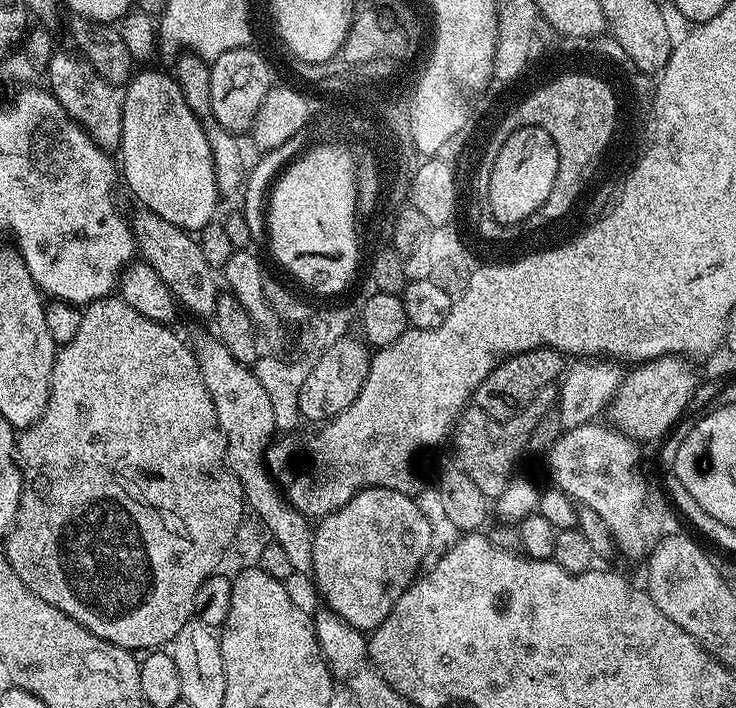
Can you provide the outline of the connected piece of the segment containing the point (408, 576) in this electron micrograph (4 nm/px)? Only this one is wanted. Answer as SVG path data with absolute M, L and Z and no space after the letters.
M364 488L357 496L350 498L350 502L346 502L346 506L342 506L338 510L331 512L329 516L323 517L319 521L320 525L315 525L312 538L314 542L314 558L312 559L311 579L316 579L316 588L320 591L320 596L325 600L327 611L338 614L338 618L342 618L350 626L354 626L359 632L371 634L375 632L385 618L390 614L390 610L394 610L394 602L398 602L398 598L402 598L404 591L409 588L412 581L416 579L421 571L420 563L424 559L429 559L428 551L432 548L432 524L428 521L428 516L422 509L416 505L417 501L413 497L402 494L398 490L390 490L389 488Z

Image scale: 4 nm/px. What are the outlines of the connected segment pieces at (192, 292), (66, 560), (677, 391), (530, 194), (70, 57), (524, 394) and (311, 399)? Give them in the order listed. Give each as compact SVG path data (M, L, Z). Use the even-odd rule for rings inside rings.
M140 210L137 213L136 217L134 215L131 217L130 223L139 259L150 265L158 274L158 278L162 278L162 282L166 282L177 305L183 311L185 308L190 315L197 316L205 322L211 321L218 306L218 298L222 295L222 284L218 279L217 269L216 272L212 269L203 246L196 241L197 237L158 218L158 214L147 210Z
M119 298L95 300L92 304L87 305L82 311L82 323L79 326L78 335L72 341L59 345L56 361L54 362L54 370L50 374L50 394L48 395L46 410L40 415L38 422L34 422L30 427L23 429L19 433L16 441L20 475L24 477L24 489L20 495L20 505L18 506L16 520L12 524L11 532L6 537L6 543L8 543L6 555L10 566L18 574L18 578L22 578L22 582L26 587L38 598L42 598L42 602L50 602L50 606L62 610L62 614L74 618L74 622L78 622L86 630L90 630L90 634L94 634L114 646L129 650L137 650L136 648L160 650L165 646L171 645L172 639L178 634L178 630L182 630L182 626L186 626L186 622L193 619L192 607L194 606L194 594L198 594L198 586L202 586L202 582L206 582L206 578L217 575L219 568L216 567L223 562L224 555L228 552L228 547L235 542L236 535L240 532L240 523L244 520L244 512L246 514L244 491L238 482L238 478L232 473L232 469L228 467L226 459L228 455L228 442L224 439L224 431L220 428L218 414L214 410L214 402L202 382L202 374L196 361L196 353L191 347L188 349L171 332L172 330L167 324L150 322L150 318L142 318L142 314L138 314L138 310L134 310L134 306L130 306L125 300Z
M659 356L637 363L633 367L636 369L628 372L618 386L606 409L607 419L637 442L663 441L689 411L691 396L698 385L696 368L692 364L695 363L683 356Z
M522 128L510 134L494 158L490 175L490 210L498 223L520 223L544 206L558 175L558 146L541 128Z
M56 50L46 69L48 81L46 87L54 98L70 114L74 122L86 130L86 134L99 148L105 150L119 149L122 138L122 96L110 82L104 81L91 68L88 62L75 51Z
M535 348L525 352L517 352L509 356L478 386L474 397L475 407L481 408L491 420L511 421L522 409L528 407L533 400L541 395L543 388L548 388L552 383L563 377L566 371L565 353L553 348Z
M347 334L336 340L332 346L318 361L318 366L307 375L306 382L301 386L301 394L298 397L298 410L305 421L320 420L327 422L342 414L354 398L362 390L362 382L366 382L366 374L370 370L370 348L363 339L355 338Z

